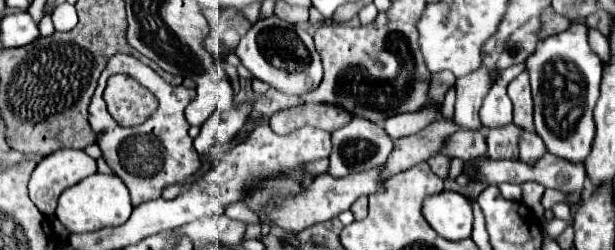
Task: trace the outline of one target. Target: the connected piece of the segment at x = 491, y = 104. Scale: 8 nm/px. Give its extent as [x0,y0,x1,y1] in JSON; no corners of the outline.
[481,63,525,129]

